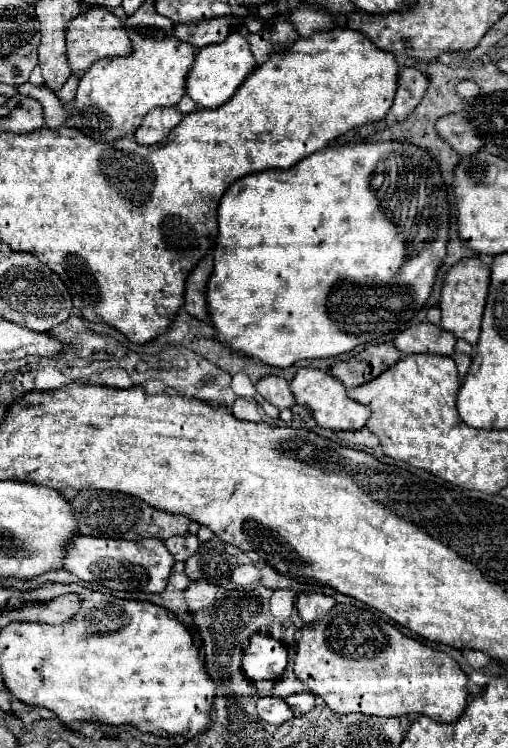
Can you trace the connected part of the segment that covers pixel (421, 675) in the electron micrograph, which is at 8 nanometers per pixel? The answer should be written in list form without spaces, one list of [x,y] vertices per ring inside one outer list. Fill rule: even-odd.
[[[355,603],[335,605],[335,609],[331,609],[323,621],[301,629],[301,639],[297,641],[295,675],[307,685],[309,693],[321,697],[335,713],[365,713],[377,717],[401,717],[415,713],[427,715],[437,723],[453,723],[463,715],[469,701],[467,675],[457,661],[443,651],[431,649],[417,639],[403,635],[391,623],[379,619],[373,609]]]

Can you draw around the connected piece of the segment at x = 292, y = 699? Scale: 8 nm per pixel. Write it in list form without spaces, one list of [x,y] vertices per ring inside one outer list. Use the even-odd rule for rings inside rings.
[[[295,693],[295,695],[285,697],[285,703],[291,707],[295,715],[303,715],[315,707],[315,697],[309,693]]]

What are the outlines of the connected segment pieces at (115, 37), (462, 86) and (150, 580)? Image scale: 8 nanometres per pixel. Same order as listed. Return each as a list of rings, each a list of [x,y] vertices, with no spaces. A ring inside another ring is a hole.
[[[103,7],[89,9],[85,13],[79,13],[71,23],[67,31],[67,61],[71,65],[71,71],[87,71],[95,61],[103,57],[125,57],[133,51],[125,23],[115,17],[111,11]]]
[[[463,81],[463,83],[459,83],[459,89],[457,89],[457,93],[463,97],[463,99],[477,99],[479,95],[481,95],[481,89],[477,87],[477,83],[473,83],[473,81]]]
[[[71,537],[63,569],[77,575],[85,583],[95,583],[97,589],[105,591],[143,591],[161,593],[167,587],[175,559],[167,553],[167,547],[159,539],[143,541],[123,541],[123,539],[103,539],[103,537]]]

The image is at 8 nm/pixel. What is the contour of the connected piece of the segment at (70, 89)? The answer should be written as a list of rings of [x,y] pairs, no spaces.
[[[71,75],[69,81],[67,81],[59,91],[57,91],[57,99],[63,101],[63,103],[73,101],[73,99],[75,99],[75,91],[77,91],[77,83],[79,83],[79,79],[77,79],[75,75]]]

